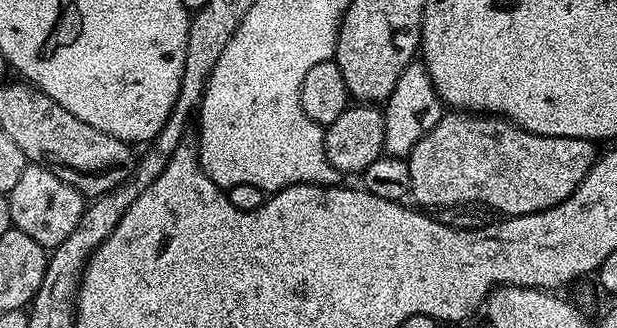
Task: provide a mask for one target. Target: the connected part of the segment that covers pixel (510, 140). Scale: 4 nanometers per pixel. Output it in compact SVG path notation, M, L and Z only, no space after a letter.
M445 113L439 125L407 156L411 169L409 193L421 209L457 209L471 205L467 203L482 203L505 217L539 213L575 193L599 158L597 147L592 139L536 135L488 113Z

